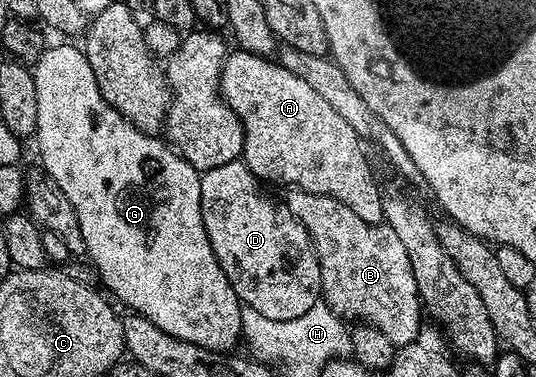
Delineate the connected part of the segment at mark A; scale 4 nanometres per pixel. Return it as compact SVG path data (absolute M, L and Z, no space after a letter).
M236 48L224 60L219 90L221 98L236 113L244 129L242 160L261 183L273 182L276 186L284 186L283 188L330 196L346 204L346 208L350 208L354 216L366 220L366 224L379 226L384 222L384 194L372 175L372 166L368 163L367 156L364 155L365 143L358 132L354 132L342 116L338 116L337 109L324 97L318 96L304 80L294 76L293 72L288 72L271 57Z

